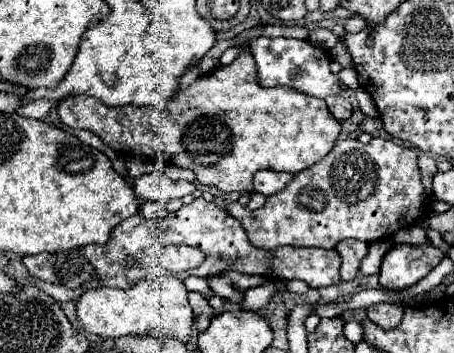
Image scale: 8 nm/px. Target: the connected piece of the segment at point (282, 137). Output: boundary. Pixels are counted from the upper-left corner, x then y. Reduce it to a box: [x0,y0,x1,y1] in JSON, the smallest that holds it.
[57,47,341,193]

